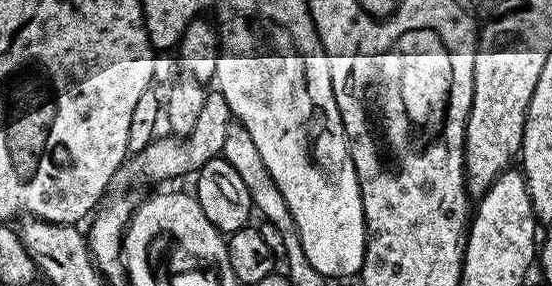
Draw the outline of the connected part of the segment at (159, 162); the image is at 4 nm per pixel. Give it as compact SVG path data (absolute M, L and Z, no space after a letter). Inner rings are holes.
M218 89L209 90L202 101L198 122L188 135L167 137L168 139L157 137L137 155L128 155L114 173L111 186L120 190L117 192L128 193L131 187L144 187L147 183L164 183L167 179L178 178L179 175L191 176L200 171L202 165L206 165L206 161L223 156L226 133L230 133L233 121L234 116L230 105L226 103L226 97Z

